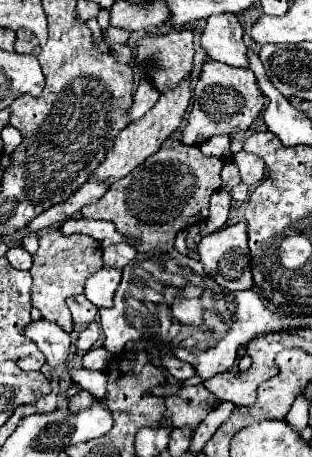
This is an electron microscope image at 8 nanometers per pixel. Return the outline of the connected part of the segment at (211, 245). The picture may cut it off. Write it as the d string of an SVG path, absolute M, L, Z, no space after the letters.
M238 222L234 226L228 226L224 230L216 230L208 236L204 236L198 244L200 262L204 266L204 272L214 278L222 288L228 290L248 290L254 288L252 280L252 266L250 266L250 248L248 248L248 228L244 222Z

